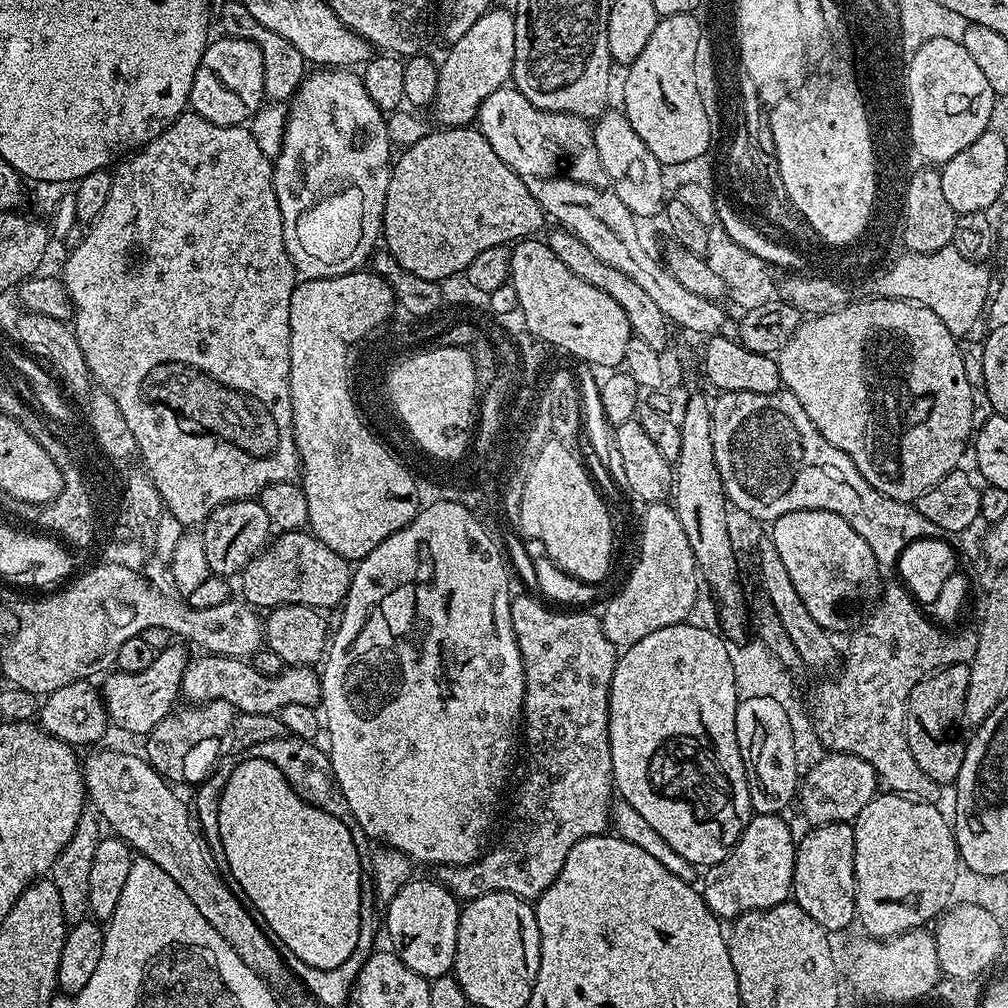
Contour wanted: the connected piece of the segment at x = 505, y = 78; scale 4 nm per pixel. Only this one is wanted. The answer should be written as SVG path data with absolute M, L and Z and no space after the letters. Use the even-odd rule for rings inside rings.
M493 7L484 12L462 38L451 41L448 53L444 60L439 61L440 73L438 74L438 94L430 105L430 112L436 115L437 125L446 128L462 128L471 125L479 117L482 102L494 94L494 90L505 87L512 79L514 66L514 22L515 15L509 9Z

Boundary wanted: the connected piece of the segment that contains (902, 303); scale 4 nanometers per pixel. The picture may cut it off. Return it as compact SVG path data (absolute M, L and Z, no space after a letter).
M863 298L853 299L845 308L836 309L830 313L822 313L813 315L811 318L801 319L794 334L789 338L784 346L780 348L778 353L778 363L780 366L780 383L790 394L794 394L794 398L798 398L798 402L802 402L802 410L806 410L806 414L810 417L810 422L814 422L814 426L822 434L822 438L826 438L826 442L830 442L830 446L838 446L838 450L842 450L842 454L846 454L850 458L850 462L854 462L854 466L858 466L858 470L862 474L862 478L866 478L866 482L870 482L870 486L874 486L874 490L878 490L882 495L894 498L898 502L911 505L922 494L926 494L926 490L930 490L934 486L938 486L938 482L942 482L942 478L946 478L946 474L957 471L960 459L964 456L964 451L969 451L970 441L974 436L974 425L972 422L972 399L970 398L970 382L966 382L966 370L962 366L962 354L957 337L950 334L950 330L946 330L946 326L942 326L942 318L938 318L938 314L934 314L934 310L930 310L926 306L917 304L915 300L891 300L889 298Z

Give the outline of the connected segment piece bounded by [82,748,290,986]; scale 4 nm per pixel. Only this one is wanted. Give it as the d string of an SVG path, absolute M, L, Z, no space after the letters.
M98 748L91 752L94 753L85 755L82 762L85 791L101 819L110 824L111 831L139 855L161 866L178 883L182 894L194 902L202 918L206 918L206 922L210 922L210 926L214 926L214 930L226 938L238 958L242 958L242 962L246 962L254 974L272 986L290 980L290 969L273 937L265 931L261 921L249 911L245 901L226 879L225 873L217 867L200 828L194 823L193 813L187 803L185 806L180 800L169 781L154 771L147 759L137 753L118 752L109 748Z

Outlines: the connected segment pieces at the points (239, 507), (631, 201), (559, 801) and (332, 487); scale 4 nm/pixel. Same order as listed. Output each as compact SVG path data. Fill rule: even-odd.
M259 499L235 500L218 506L204 520L202 525L206 542L206 562L211 575L232 578L232 575L243 573L244 568L267 548L274 536L274 529L266 510Z
M610 108L601 115L593 125L595 146L599 160L606 170L610 187L625 203L626 208L637 219L650 218L663 209L666 202L666 187L662 182L663 165L654 157L649 147L638 137L628 117L621 109Z
M520 594L513 595L512 598L512 609L510 610L510 618L514 622L514 634L516 635L516 641L518 642L518 650L522 654L522 666L524 667L524 715L522 717L522 740L528 743L528 773L524 776L524 785L520 788L520 797L516 800L516 809L512 812L512 821L508 824L508 829L504 832L504 837L501 838L500 844L496 844L492 849L489 847L480 857L473 862L473 864L461 864L456 867L452 866L440 866L435 869L434 876L439 883L443 884L445 888L451 890L452 895L459 898L461 901L467 902L478 898L482 894L494 894L495 892L509 892L514 894L518 898L532 902L535 901L537 896L542 895L542 893L548 889L550 885L554 882L554 878L558 878L558 874L562 870L562 866L566 862L566 854L570 854L570 850L580 841L582 838L590 838L591 836L602 836L609 831L610 821L612 819L612 806L614 803L614 785L612 782L612 759L610 758L610 738L608 737L608 691L610 690L610 682L614 678L614 670L616 669L616 662L618 659L618 649L615 644L610 642L610 638L606 638L604 633L604 625L602 623L601 617L599 615L591 616L588 610L556 610L560 612L551 612L549 605L547 603L535 600L535 595L526 594L530 596L520 596Z
M357 270L334 278L301 279L290 298L290 398L294 438L300 455L300 472L306 502L309 503L308 528L323 544L343 560L359 562L374 546L390 534L402 530L420 511L418 480L408 473L401 457L391 447L376 443L361 427L345 391L344 350L353 337L367 331L384 316L388 303L394 300L387 279L369 270Z

